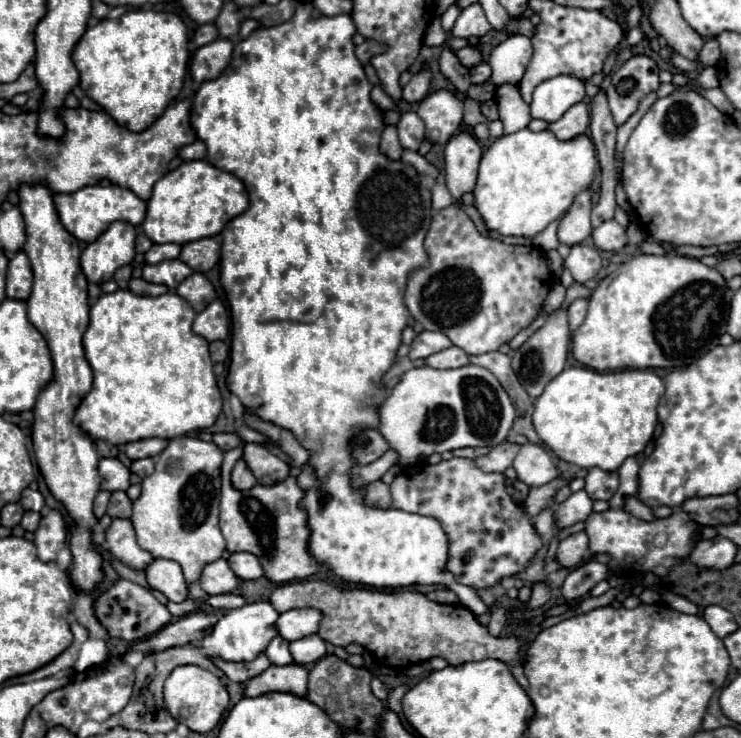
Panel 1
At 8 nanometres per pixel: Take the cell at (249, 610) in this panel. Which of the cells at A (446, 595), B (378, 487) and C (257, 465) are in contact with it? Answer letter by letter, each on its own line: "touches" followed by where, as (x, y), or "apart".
A: apart
B: apart
C: apart

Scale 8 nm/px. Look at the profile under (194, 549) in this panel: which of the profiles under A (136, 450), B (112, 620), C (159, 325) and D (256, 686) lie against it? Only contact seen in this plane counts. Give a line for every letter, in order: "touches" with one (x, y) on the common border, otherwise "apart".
A: touches (162, 450)
B: apart
C: touches (177, 437)
D: apart

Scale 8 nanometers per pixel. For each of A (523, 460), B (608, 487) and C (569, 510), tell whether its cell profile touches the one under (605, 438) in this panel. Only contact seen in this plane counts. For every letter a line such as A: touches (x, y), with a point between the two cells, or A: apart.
A: touches (546, 447)
B: touches (601, 469)
C: apart

